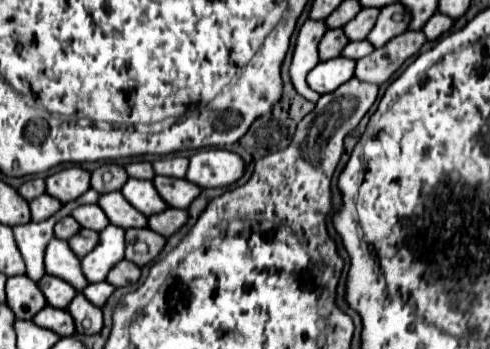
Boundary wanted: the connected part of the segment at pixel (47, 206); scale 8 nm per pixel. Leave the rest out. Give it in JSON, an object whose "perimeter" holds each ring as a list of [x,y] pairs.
{"perimeter":[[[41,194],[33,200],[29,200],[29,208],[31,208],[31,220],[41,222],[41,220],[53,216],[61,208],[61,202],[49,194]]]}

